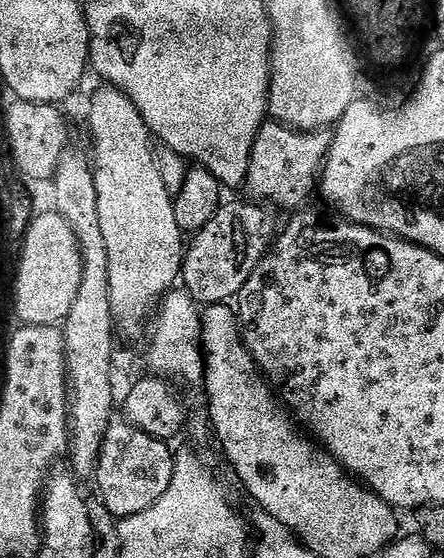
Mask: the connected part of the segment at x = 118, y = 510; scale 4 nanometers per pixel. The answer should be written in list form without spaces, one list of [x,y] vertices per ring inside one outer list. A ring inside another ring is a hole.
[[[115,416],[109,421],[100,450],[100,462],[94,472],[101,490],[102,503],[114,519],[133,517],[149,509],[167,492],[174,477],[176,455],[166,441],[147,435],[135,428],[124,417]]]

